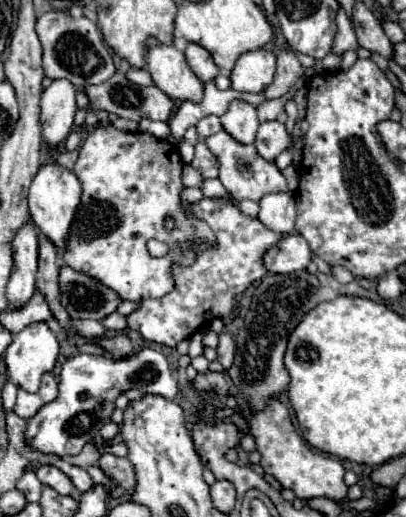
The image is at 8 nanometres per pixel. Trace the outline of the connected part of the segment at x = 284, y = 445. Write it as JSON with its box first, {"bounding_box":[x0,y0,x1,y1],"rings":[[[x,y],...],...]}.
{"bounding_box":[248,399,348,499],"rings":[[[272,399],[268,401],[262,413],[248,415],[252,425],[252,435],[256,439],[256,447],[262,455],[260,465],[264,473],[274,475],[282,487],[292,489],[298,499],[312,499],[312,497],[328,497],[328,499],[342,499],[346,497],[348,485],[344,483],[344,465],[332,457],[320,455],[310,447],[294,429],[288,409]]]}

